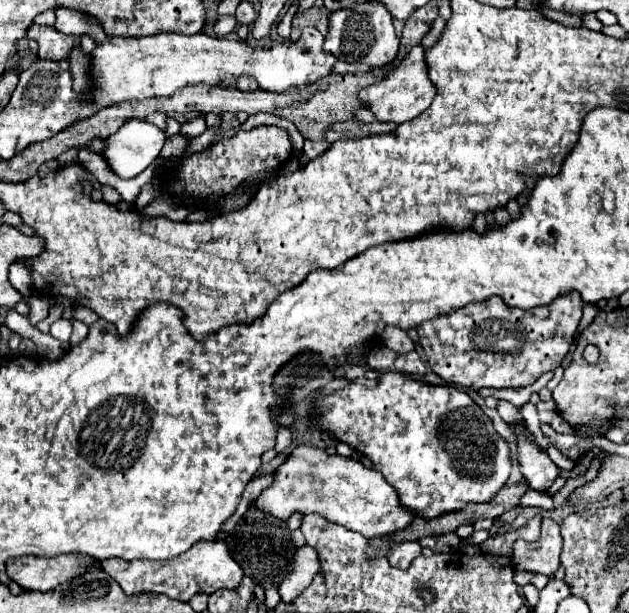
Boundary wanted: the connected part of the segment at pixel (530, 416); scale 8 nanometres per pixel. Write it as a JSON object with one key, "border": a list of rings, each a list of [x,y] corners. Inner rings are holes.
{"border":[[[528,402],[520,408],[521,415],[528,427],[528,429],[534,434],[539,444],[544,448],[548,448],[548,439],[543,434],[540,428],[540,420],[538,417],[537,408],[532,403]]]}

